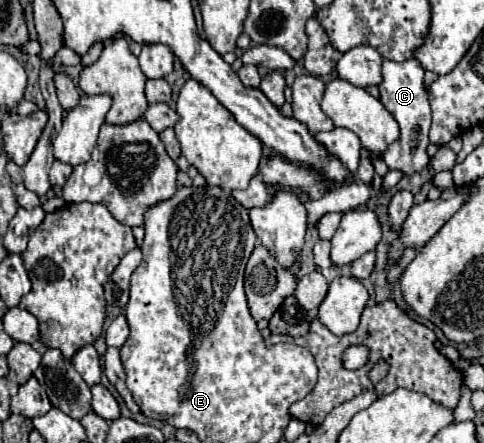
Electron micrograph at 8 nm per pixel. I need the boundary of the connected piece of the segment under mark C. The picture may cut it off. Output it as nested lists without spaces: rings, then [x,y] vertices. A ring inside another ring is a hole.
[[[414,58],[404,60],[404,62],[384,60],[382,76],[384,76],[384,82],[378,86],[380,100],[400,126],[400,138],[394,144],[390,144],[390,148],[386,148],[384,162],[388,164],[390,170],[398,170],[404,176],[412,176],[412,174],[422,172],[430,162],[430,156],[426,152],[430,146],[430,140],[428,140],[430,102],[428,102],[428,92],[424,86],[424,68]]]

